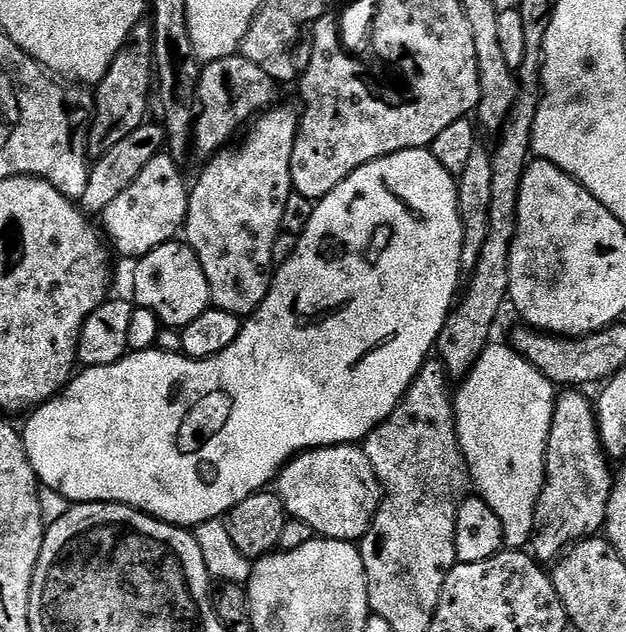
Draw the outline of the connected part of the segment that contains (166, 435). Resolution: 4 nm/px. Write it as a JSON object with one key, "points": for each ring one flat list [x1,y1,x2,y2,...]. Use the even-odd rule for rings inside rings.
{"points":[[431,148,398,151,385,157,379,157,362,167,358,167,358,171,354,171,346,179,342,179,342,183,338,183,338,187,334,187,334,191,330,191,326,196,321,197,319,201,315,202,312,214,310,215,310,223,306,223,304,232,299,234,294,255,290,255,290,259,286,259,286,263,275,270,272,286,266,295,266,299,262,299,260,306,248,314,246,320,241,324,238,339,234,339,234,343,230,343,230,347,226,347,226,351,222,351,213,357,198,359,197,361,192,357,185,357,183,352,180,351,175,351,176,353,163,353,160,347,132,351,118,363,90,365,81,368,61,393,57,393,51,401,45,401,44,404,37,405,35,409,31,410,29,417,32,418,25,423,24,429,22,425,22,436,24,438,24,450,30,459,30,467,34,467,37,481,40,482,44,489,53,489,55,493,61,493,69,503,107,501,113,505,129,505,130,508,139,509,141,513,149,513,152,517,157,517,159,521,164,521,168,525,195,527,207,521,223,518,234,506,242,503,242,499,267,490,275,482,276,478,279,477,281,469,293,457,297,457,299,453,306,453,309,449,325,449,331,445,350,445,363,442,364,438,369,437,399,407,400,400,403,399,406,391,414,383,418,371,422,368,425,361,429,360,431,353,428,352,433,352,436,349,436,341,440,338,442,327,448,321,454,308,454,302,457,300,458,290,462,285,462,277,460,281,460,265,462,266,462,262,464,261,464,232,462,231,462,219,460,218,460,208,458,207,457,184,457,178,453,174,448,173,446,167,442,167,442,163,438,163,438,159,434,159]]}

